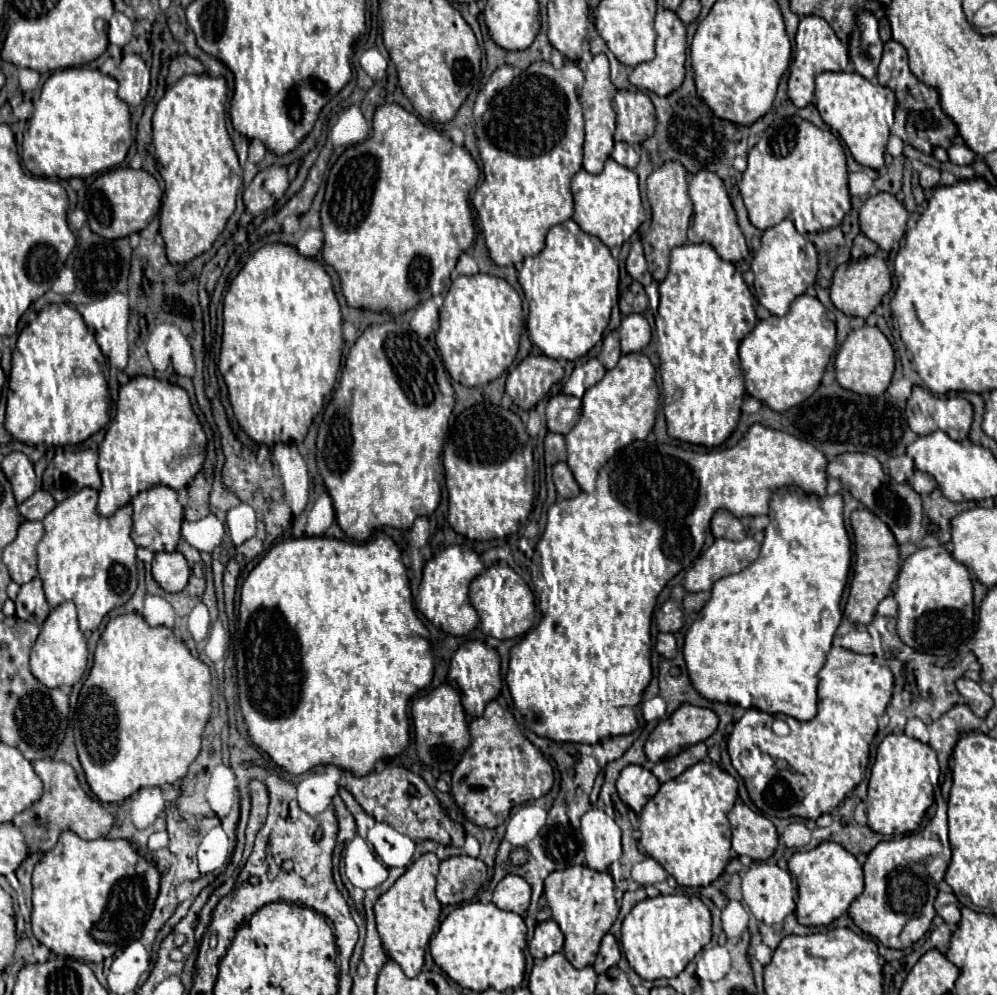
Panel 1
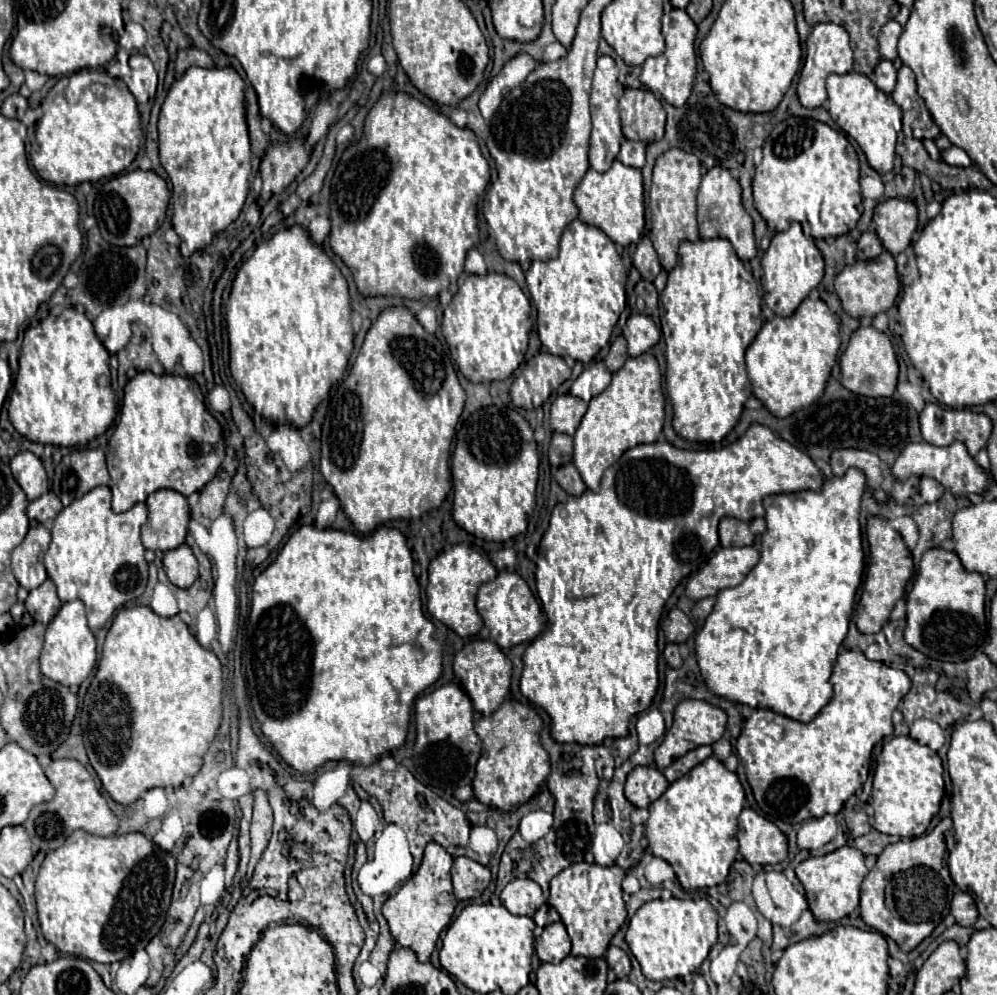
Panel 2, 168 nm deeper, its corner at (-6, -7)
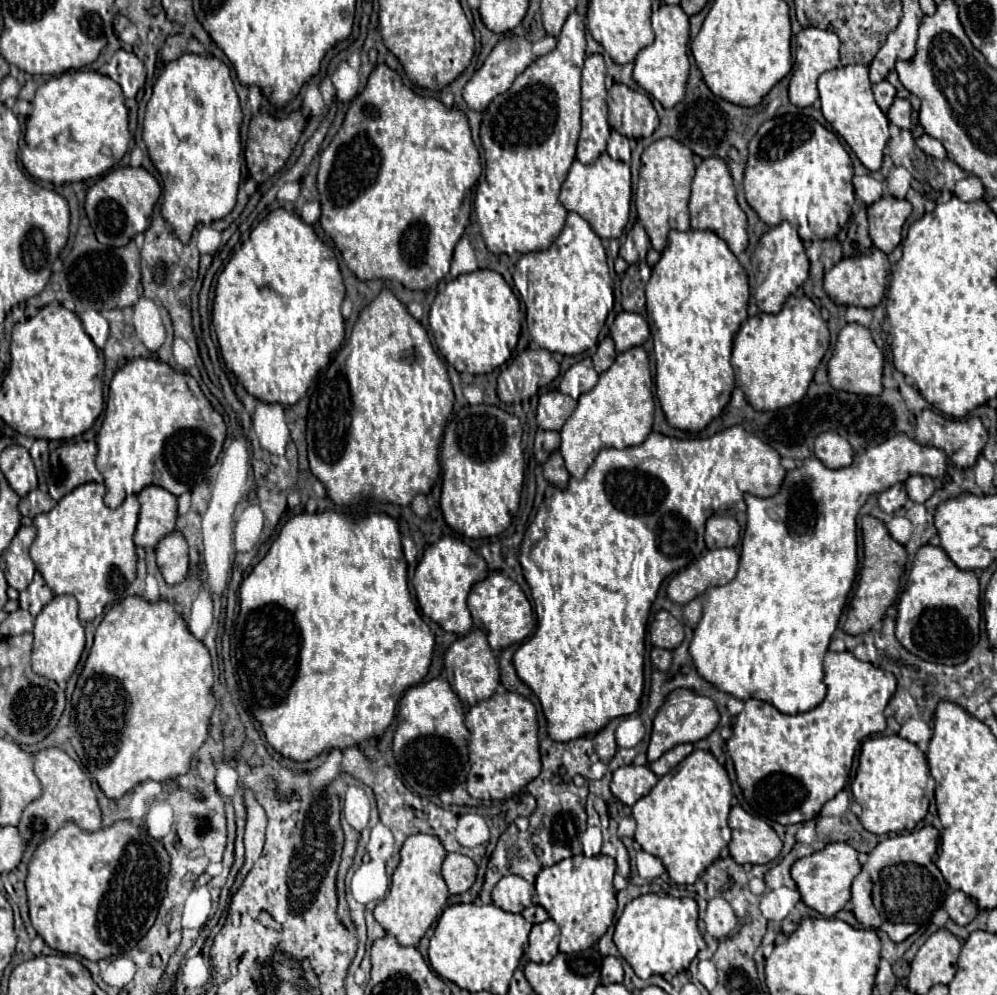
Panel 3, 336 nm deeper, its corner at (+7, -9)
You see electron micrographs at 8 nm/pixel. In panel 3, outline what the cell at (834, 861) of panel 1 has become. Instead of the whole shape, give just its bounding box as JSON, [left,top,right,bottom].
[791,842,861,916]

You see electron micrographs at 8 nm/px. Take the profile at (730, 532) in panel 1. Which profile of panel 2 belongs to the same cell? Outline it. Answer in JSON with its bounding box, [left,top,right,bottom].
[718,518,754,547]

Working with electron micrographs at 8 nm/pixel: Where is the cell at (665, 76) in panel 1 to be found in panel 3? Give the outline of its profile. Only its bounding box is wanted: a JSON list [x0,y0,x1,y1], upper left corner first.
[633,4,689,108]

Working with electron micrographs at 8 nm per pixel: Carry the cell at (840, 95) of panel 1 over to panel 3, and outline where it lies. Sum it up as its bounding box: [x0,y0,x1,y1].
[819,64,889,170]

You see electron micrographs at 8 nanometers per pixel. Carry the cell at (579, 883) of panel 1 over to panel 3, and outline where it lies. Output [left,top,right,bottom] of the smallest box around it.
[535,854,617,954]

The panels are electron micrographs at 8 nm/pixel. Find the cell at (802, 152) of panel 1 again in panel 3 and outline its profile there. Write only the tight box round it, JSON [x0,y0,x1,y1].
[745,114,855,240]

